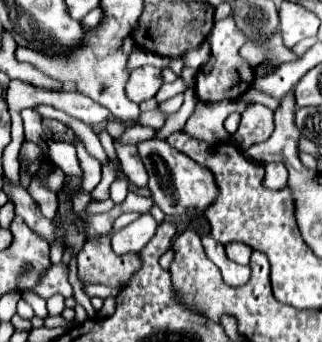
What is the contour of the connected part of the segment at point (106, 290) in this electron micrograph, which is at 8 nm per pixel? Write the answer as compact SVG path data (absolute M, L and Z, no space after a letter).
M89 284L85 286L85 292L90 298L100 297L106 299L108 297L116 297L120 293L120 289L101 284Z

